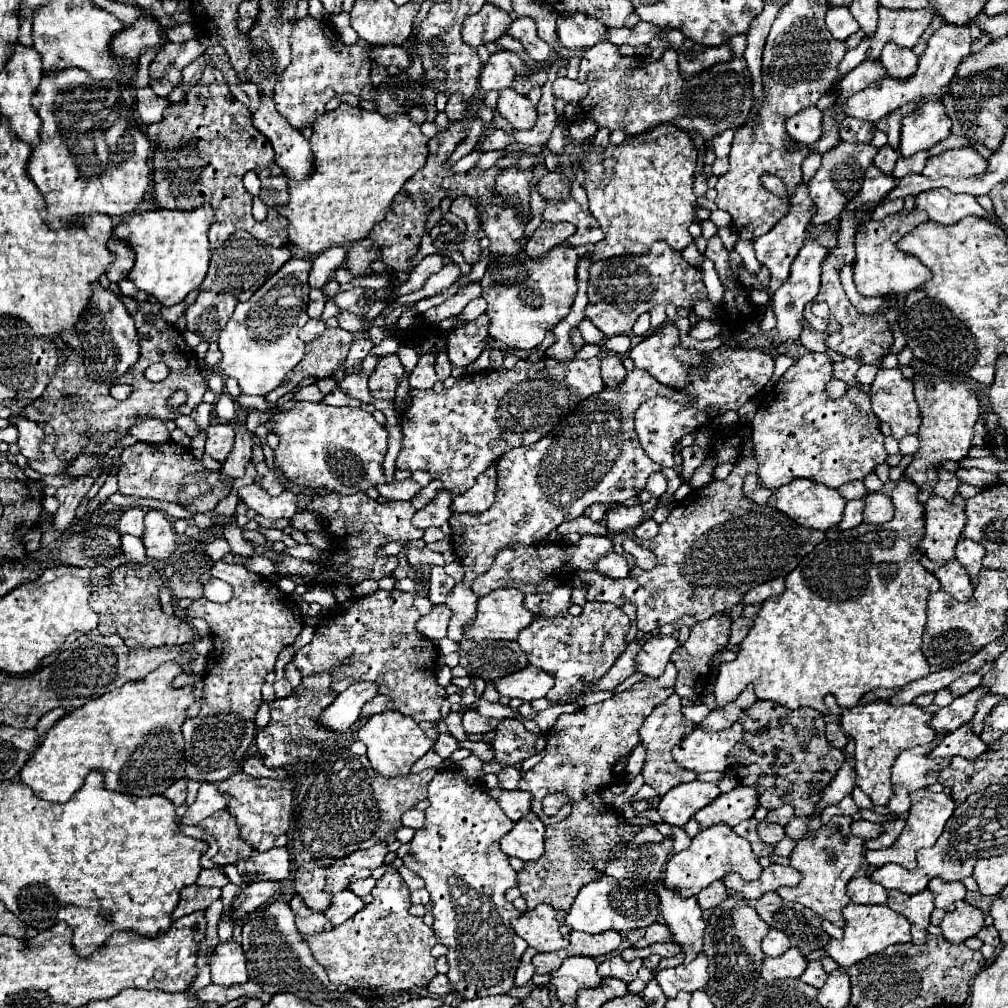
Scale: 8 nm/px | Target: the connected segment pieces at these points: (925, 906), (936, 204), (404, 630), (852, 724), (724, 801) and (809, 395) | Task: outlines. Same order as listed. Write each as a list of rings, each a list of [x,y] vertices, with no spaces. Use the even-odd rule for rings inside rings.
[[[928,888],[917,894],[902,894],[899,890],[890,890],[888,906],[902,916],[906,916],[912,924],[912,942],[924,944],[926,928],[930,924],[930,914],[934,910],[934,894]]]
[[[936,188],[918,194],[916,208],[928,212],[928,216],[934,222],[940,222],[944,226],[952,226],[966,216],[978,216],[978,218],[986,216],[986,210],[976,202],[974,196],[954,194],[946,188]]]
[[[378,590],[372,596],[350,598],[326,610],[316,624],[310,644],[300,648],[294,664],[302,676],[330,672],[334,680],[368,680],[378,684],[378,694],[390,696],[394,710],[412,716],[416,722],[438,722],[446,690],[436,682],[438,646],[422,638],[416,630],[418,610],[412,604],[414,594],[402,590]],[[344,658],[352,658],[348,670],[340,668]]]
[[[876,700],[864,706],[858,704],[842,712],[842,728],[856,742],[856,784],[866,796],[870,796],[874,806],[886,806],[892,796],[890,768],[898,754],[902,750],[928,744],[936,738],[936,730],[930,730],[930,718],[932,714],[914,704],[892,706],[886,700]]]
[[[736,786],[728,794],[720,794],[714,802],[694,814],[694,820],[700,828],[708,828],[712,824],[728,824],[738,826],[740,822],[754,816],[758,808],[758,792],[748,786]]]
[[[808,352],[772,386],[752,420],[750,436],[754,456],[758,458],[760,486],[772,490],[792,482],[794,478],[810,478],[830,488],[840,488],[844,482],[864,480],[866,474],[874,472],[874,468],[886,460],[888,452],[884,450],[884,434],[880,432],[880,420],[870,408],[870,396],[864,394],[858,386],[852,386],[844,398],[830,400],[826,396],[826,382],[832,378],[832,362],[826,358],[826,354]]]

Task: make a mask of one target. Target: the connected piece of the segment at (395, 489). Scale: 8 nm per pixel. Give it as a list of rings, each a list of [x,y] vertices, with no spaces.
[[[406,478],[406,480],[392,480],[388,484],[382,484],[382,486],[376,486],[376,490],[380,492],[380,496],[386,496],[390,500],[410,500],[414,494],[418,494],[420,490],[420,484],[414,482],[412,478]]]

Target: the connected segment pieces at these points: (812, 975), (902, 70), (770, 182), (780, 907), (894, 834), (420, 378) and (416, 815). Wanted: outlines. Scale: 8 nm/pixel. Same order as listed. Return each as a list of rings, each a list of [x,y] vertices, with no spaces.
[[[812,960],[812,962],[808,964],[808,968],[804,970],[804,974],[800,976],[800,980],[806,982],[806,984],[810,984],[810,986],[814,986],[814,988],[820,988],[820,986],[826,982],[826,976],[828,976],[828,974],[822,970],[820,960]]]
[[[888,42],[884,46],[880,60],[892,78],[910,78],[910,74],[914,74],[914,70],[918,68],[918,56],[894,42]]]
[[[764,174],[764,176],[762,176],[762,186],[764,186],[766,190],[770,190],[774,196],[780,196],[780,198],[788,196],[786,184],[784,184],[780,178],[774,178],[774,176],[770,176],[770,174]]]
[[[776,892],[764,894],[760,900],[756,900],[754,906],[760,918],[766,920],[768,926],[784,932],[792,946],[798,946],[804,956],[824,948],[830,940],[822,928],[820,916],[798,902],[782,900]]]
[[[902,818],[890,820],[890,822],[884,822],[882,828],[884,828],[882,834],[878,838],[874,838],[874,840],[868,840],[864,844],[864,848],[888,848],[888,846],[892,846],[896,842],[896,838],[902,834],[904,822],[902,822]]]
[[[424,354],[418,360],[418,366],[412,370],[410,374],[410,386],[418,388],[418,390],[428,390],[434,386],[436,382],[436,372],[434,372],[434,356],[432,354]]]
[[[416,808],[408,810],[408,812],[402,816],[402,824],[404,824],[404,826],[410,826],[410,828],[414,828],[414,830],[422,828],[422,826],[424,826],[424,812],[422,812],[422,810],[416,810]]]

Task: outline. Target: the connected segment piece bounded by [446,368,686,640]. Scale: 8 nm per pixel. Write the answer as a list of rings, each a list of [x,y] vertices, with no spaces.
[[[634,368],[618,388],[606,388],[580,402],[578,408],[550,434],[540,438],[538,444],[508,450],[498,458],[498,492],[494,506],[482,514],[456,514],[450,518],[452,550],[464,566],[464,580],[456,584],[446,598],[446,606],[452,610],[448,622],[448,636],[452,640],[462,640],[466,622],[476,616],[478,596],[470,588],[474,578],[492,566],[494,556],[504,546],[514,542],[536,544],[562,522],[582,516],[590,504],[624,502],[644,490],[648,474],[658,472],[660,466],[646,456],[638,442],[634,412],[642,402],[658,394],[686,402],[686,394],[666,388],[648,372]]]

